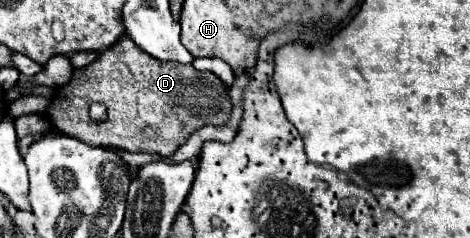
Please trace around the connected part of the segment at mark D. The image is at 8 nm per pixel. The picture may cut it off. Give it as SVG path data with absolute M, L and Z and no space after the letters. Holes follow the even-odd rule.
M121 36L121 40L111 48L107 48L95 62L75 70L67 86L61 86L53 92L49 118L55 124L55 128L91 146L121 148L127 152L153 152L163 158L171 158L177 152L177 148L181 148L189 140L189 136L195 130L207 124L211 126L227 124L231 118L231 108L233 104L231 104L229 88L213 72L197 72L191 64L153 60L151 56L145 56L145 52L141 52L133 44L133 40ZM95 102L107 108L107 120L101 124L95 124L89 118L89 106Z

